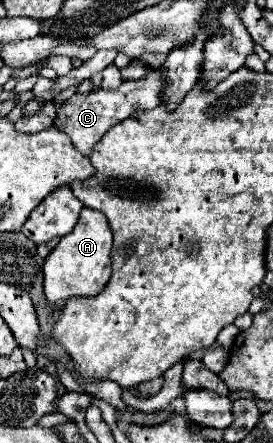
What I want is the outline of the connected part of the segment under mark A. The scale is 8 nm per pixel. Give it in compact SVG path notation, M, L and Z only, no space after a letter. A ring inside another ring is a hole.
M82 208L76 228L60 238L58 246L44 260L44 296L50 304L64 302L68 298L90 298L104 290L110 280L110 248L112 248L112 230L108 218L92 208Z

